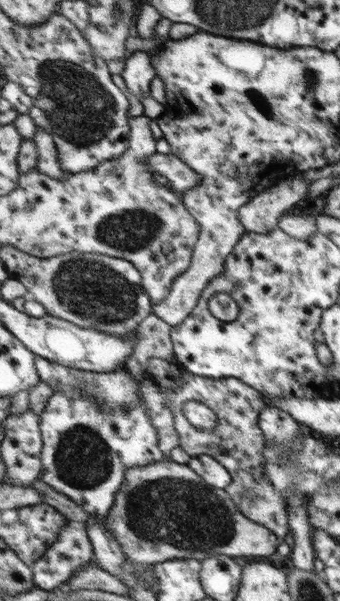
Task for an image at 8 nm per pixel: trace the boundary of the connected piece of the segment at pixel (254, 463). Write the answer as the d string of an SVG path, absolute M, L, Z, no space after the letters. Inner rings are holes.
M160 358L150 362L147 376L169 388L172 395L170 408L180 435L180 446L192 457L207 454L217 458L234 479L226 490L237 501L241 511L253 521L264 524L267 529L276 534L278 539L287 537L290 534L290 527L285 501L264 476L263 452L266 441L260 426L260 413L266 406L263 394L236 377L217 379L198 376L178 362ZM188 402L207 404L216 411L220 424L213 431L197 428L184 414L184 405Z

